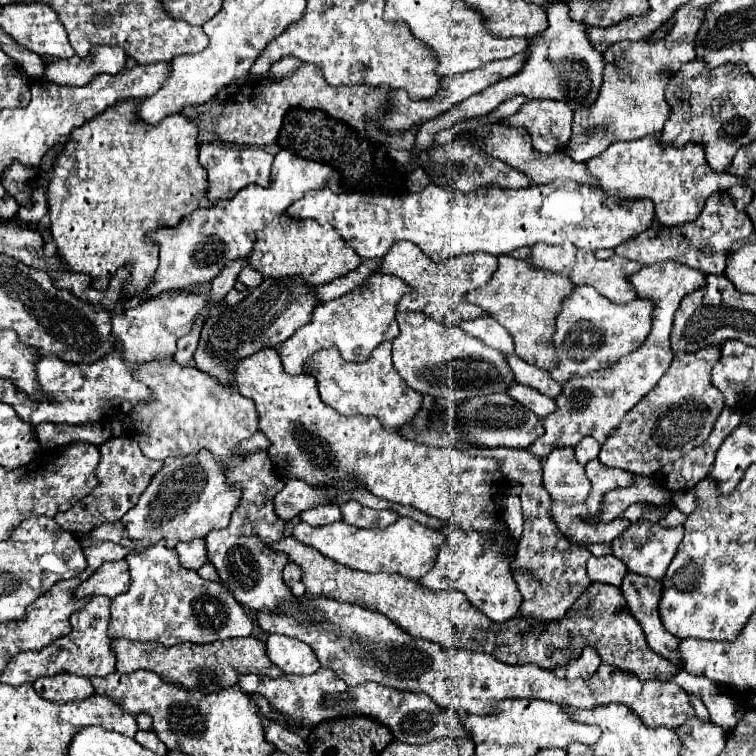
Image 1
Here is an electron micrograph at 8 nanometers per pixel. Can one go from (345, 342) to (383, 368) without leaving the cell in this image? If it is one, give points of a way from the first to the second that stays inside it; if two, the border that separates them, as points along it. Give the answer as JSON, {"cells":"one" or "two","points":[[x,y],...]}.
{"cells":"two","points":[[319,351],[337,348],[337,351],[340,351],[341,357],[346,362],[362,363],[368,360],[372,350],[378,344],[392,341]]}

